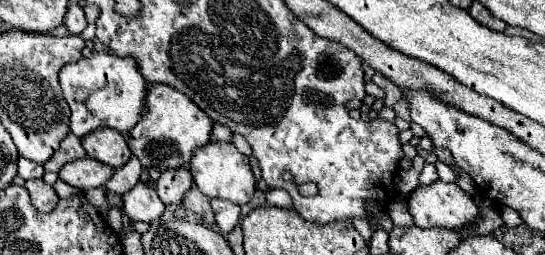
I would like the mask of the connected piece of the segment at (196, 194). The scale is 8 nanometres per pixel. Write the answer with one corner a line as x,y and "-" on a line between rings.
195,186
187,192
187,196
183,198
183,204
187,210
191,210
193,214
197,214
199,218
203,218
205,222
209,224
215,224
215,218
213,218
213,210
209,206
209,198
205,194
201,194

